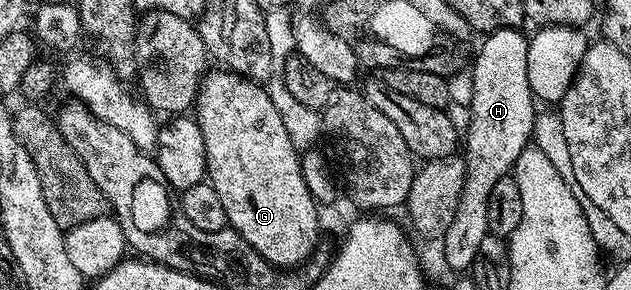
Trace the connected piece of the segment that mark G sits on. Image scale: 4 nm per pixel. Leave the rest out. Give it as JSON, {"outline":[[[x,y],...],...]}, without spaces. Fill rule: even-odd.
{"outline":[[[222,67],[216,70],[204,76],[193,106],[207,152],[206,176],[221,198],[221,207],[225,207],[228,226],[236,229],[269,264],[284,271],[294,270],[316,252],[321,211],[306,186],[300,150],[293,147],[293,139],[289,139],[281,115],[277,115],[277,107],[273,107],[271,94],[262,84],[238,77]]]}

